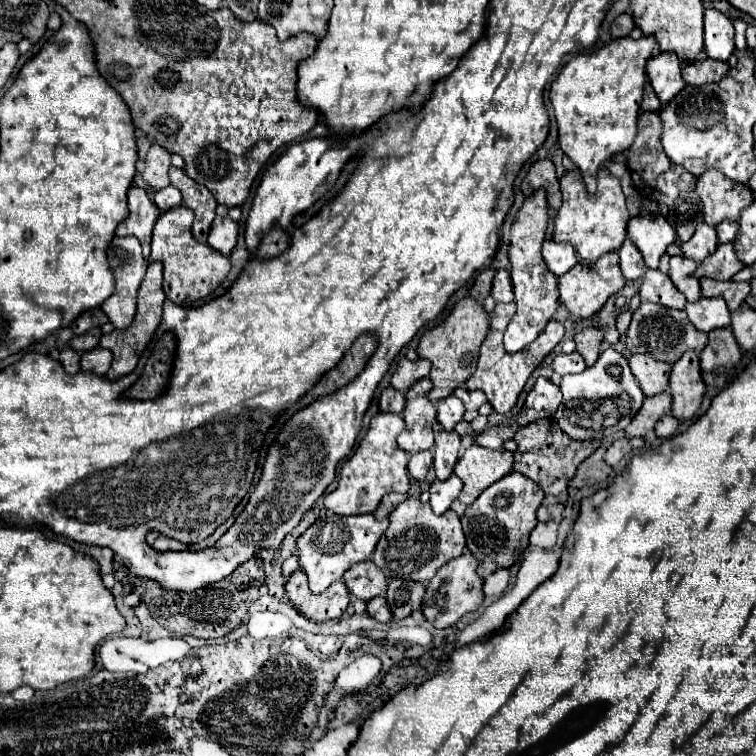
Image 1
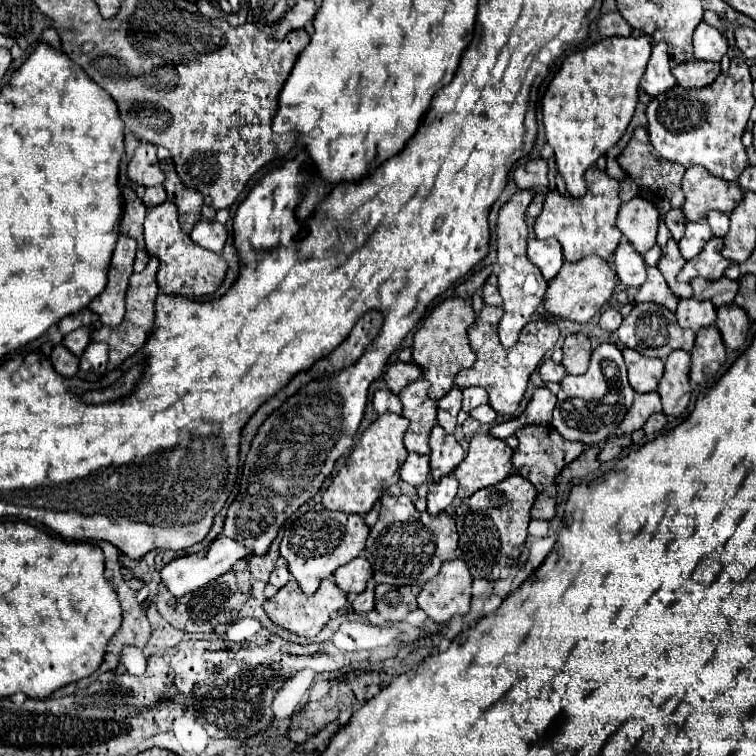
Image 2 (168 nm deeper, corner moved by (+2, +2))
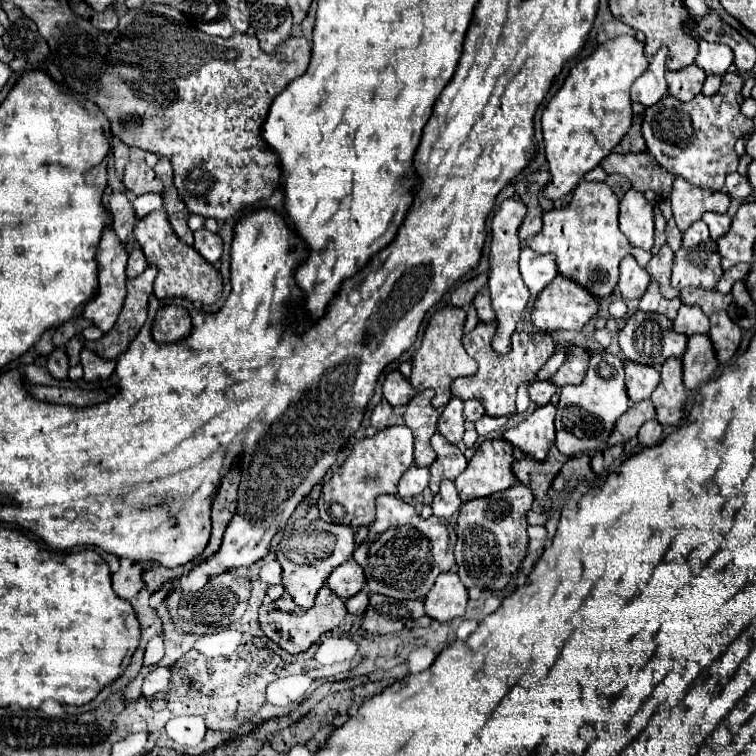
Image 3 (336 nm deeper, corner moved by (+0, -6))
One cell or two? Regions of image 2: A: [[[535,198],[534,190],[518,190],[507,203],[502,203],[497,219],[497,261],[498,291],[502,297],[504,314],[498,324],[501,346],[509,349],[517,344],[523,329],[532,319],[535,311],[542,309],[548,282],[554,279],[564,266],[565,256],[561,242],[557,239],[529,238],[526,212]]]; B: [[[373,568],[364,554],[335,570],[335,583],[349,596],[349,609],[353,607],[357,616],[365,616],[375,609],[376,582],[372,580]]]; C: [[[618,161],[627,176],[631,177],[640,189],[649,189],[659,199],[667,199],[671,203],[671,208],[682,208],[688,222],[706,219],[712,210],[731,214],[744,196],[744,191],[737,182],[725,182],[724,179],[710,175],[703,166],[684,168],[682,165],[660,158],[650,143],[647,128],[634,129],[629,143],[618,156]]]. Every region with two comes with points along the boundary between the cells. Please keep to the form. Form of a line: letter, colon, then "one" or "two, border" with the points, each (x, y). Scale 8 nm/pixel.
A: two, border (528, 237), (525, 255), (540, 271), (547, 282)
B: two, border (371, 580), (365, 585), (363, 590), (350, 597)
C: two, border (686, 168), (681, 180), (681, 189), (684, 196), (682, 207)

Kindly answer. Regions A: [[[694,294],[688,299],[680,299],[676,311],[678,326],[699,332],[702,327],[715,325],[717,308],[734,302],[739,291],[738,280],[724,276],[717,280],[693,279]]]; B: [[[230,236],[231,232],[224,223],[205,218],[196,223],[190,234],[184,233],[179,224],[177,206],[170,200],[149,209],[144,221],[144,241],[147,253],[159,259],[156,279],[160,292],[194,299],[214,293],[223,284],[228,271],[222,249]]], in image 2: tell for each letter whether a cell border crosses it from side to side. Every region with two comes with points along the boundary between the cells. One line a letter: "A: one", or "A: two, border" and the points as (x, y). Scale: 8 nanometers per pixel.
A: two, border (693, 298), (699, 300), (707, 299), (716, 308)
B: two, border (190, 234), (189, 237), (198, 245), (221, 254)

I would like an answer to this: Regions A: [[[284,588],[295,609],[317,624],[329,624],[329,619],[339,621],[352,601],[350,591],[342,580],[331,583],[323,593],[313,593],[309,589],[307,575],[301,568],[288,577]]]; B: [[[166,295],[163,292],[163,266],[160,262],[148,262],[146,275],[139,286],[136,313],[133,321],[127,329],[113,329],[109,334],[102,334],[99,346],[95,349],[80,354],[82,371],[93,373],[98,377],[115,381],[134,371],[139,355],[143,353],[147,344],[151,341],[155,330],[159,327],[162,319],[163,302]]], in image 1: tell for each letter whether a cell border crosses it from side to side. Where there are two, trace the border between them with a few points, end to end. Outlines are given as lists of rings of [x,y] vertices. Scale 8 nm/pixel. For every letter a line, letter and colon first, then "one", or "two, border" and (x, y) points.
A: one
B: two, border (99, 346), (108, 348), (112, 352), (112, 361), (105, 375)

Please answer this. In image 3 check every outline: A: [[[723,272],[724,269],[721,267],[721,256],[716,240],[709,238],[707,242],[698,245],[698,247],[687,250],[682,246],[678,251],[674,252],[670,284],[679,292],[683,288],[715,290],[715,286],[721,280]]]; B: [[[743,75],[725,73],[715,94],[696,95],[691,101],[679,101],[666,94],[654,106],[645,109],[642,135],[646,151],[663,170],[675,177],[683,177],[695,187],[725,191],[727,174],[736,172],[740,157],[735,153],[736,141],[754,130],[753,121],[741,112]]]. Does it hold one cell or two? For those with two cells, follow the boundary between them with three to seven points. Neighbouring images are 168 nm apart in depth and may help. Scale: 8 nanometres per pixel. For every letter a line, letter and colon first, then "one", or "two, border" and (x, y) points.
A: one
B: one

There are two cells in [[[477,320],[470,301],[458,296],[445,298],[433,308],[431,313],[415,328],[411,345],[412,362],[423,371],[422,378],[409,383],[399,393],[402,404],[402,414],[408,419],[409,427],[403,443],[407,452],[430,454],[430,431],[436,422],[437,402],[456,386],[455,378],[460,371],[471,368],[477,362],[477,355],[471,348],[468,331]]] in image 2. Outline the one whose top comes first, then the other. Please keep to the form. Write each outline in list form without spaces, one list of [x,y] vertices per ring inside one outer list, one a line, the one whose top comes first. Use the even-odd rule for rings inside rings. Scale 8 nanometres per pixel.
[[[458,296],[445,298],[415,328],[411,345],[412,362],[423,371],[422,378],[429,381],[428,397],[438,401],[456,386],[455,378],[460,371],[471,368],[477,362],[477,355],[471,348],[468,331],[477,320],[470,301]]]
[[[417,379],[399,393],[402,414],[408,419],[409,427],[403,443],[407,452],[430,454],[430,431],[436,422],[437,402],[428,397],[429,381]]]

